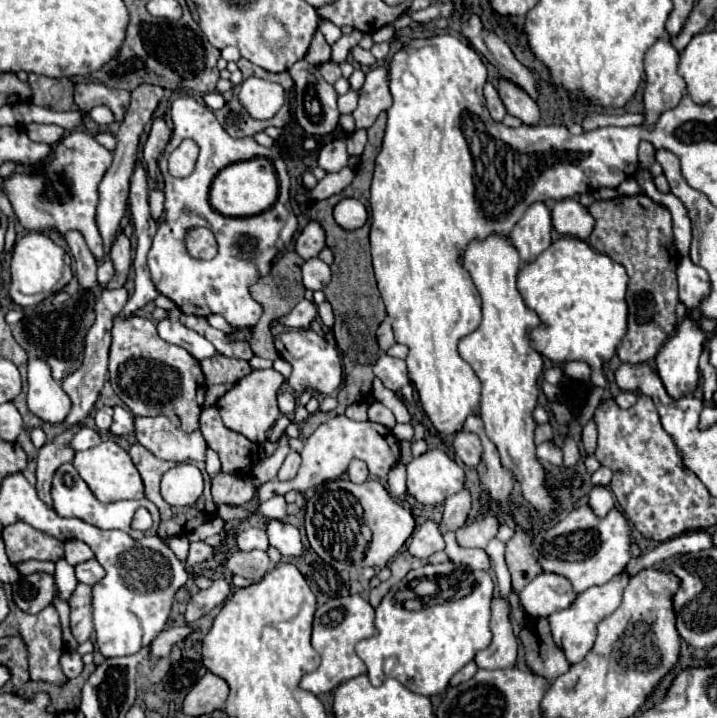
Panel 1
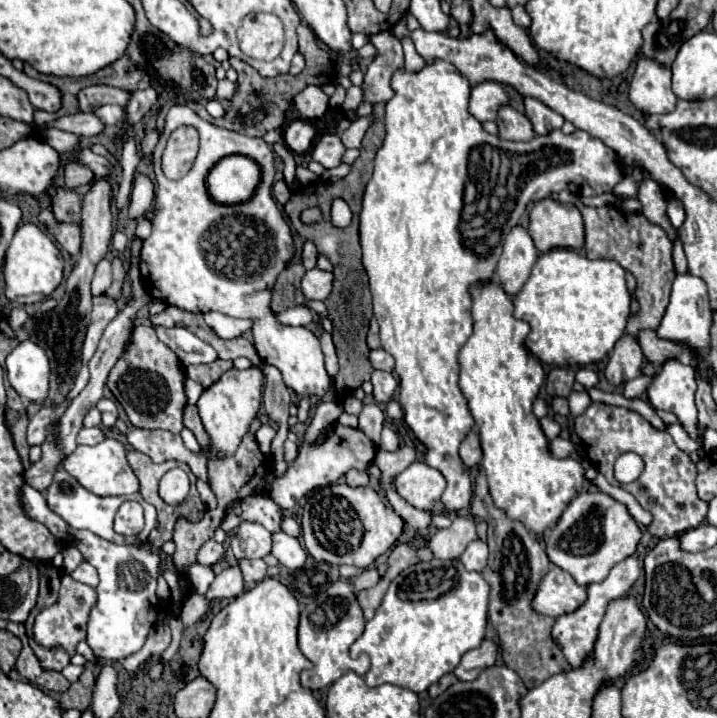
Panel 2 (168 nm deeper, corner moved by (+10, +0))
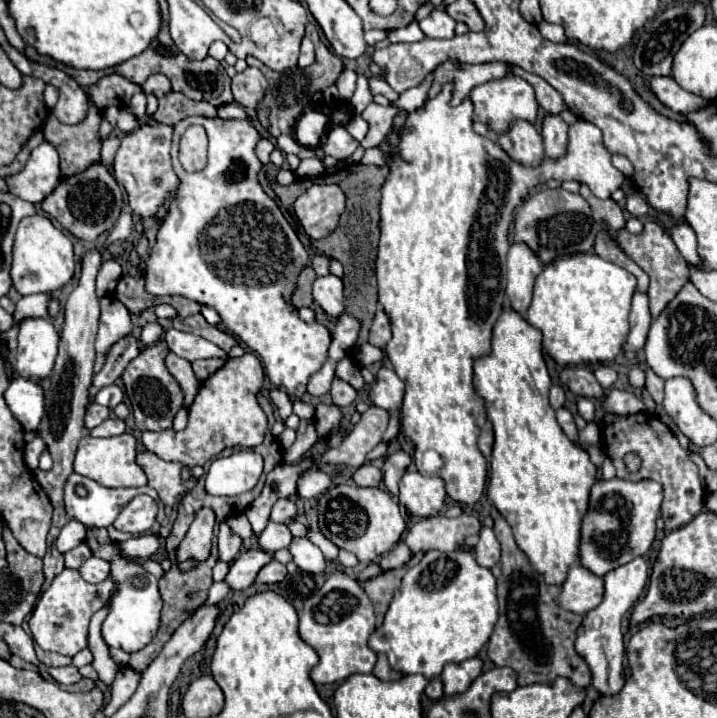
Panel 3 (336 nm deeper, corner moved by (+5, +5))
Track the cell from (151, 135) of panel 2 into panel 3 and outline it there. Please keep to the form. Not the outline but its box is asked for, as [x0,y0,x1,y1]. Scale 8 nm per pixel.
[113,125,179,219]

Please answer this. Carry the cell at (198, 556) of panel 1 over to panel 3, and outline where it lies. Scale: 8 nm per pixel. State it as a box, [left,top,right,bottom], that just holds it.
[217,521,243,563]

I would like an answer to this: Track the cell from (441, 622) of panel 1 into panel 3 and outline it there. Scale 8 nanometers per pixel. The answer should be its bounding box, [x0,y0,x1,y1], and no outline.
[369,551,497,679]

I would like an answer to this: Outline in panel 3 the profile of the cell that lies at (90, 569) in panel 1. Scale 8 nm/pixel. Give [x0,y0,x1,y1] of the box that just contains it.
[79,557,109,583]

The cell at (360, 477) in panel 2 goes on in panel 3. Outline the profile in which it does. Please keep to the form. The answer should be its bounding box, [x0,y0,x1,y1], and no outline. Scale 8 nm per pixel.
[353,463,383,487]

